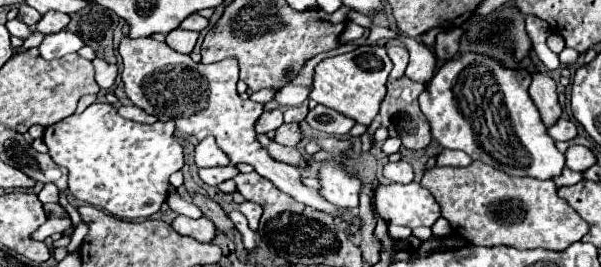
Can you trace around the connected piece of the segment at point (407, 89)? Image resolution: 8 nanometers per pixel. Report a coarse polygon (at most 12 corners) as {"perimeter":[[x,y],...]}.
{"perimeter":[[402,77],[388,81],[378,113],[390,137],[406,149],[432,141],[418,107],[426,85]]}

